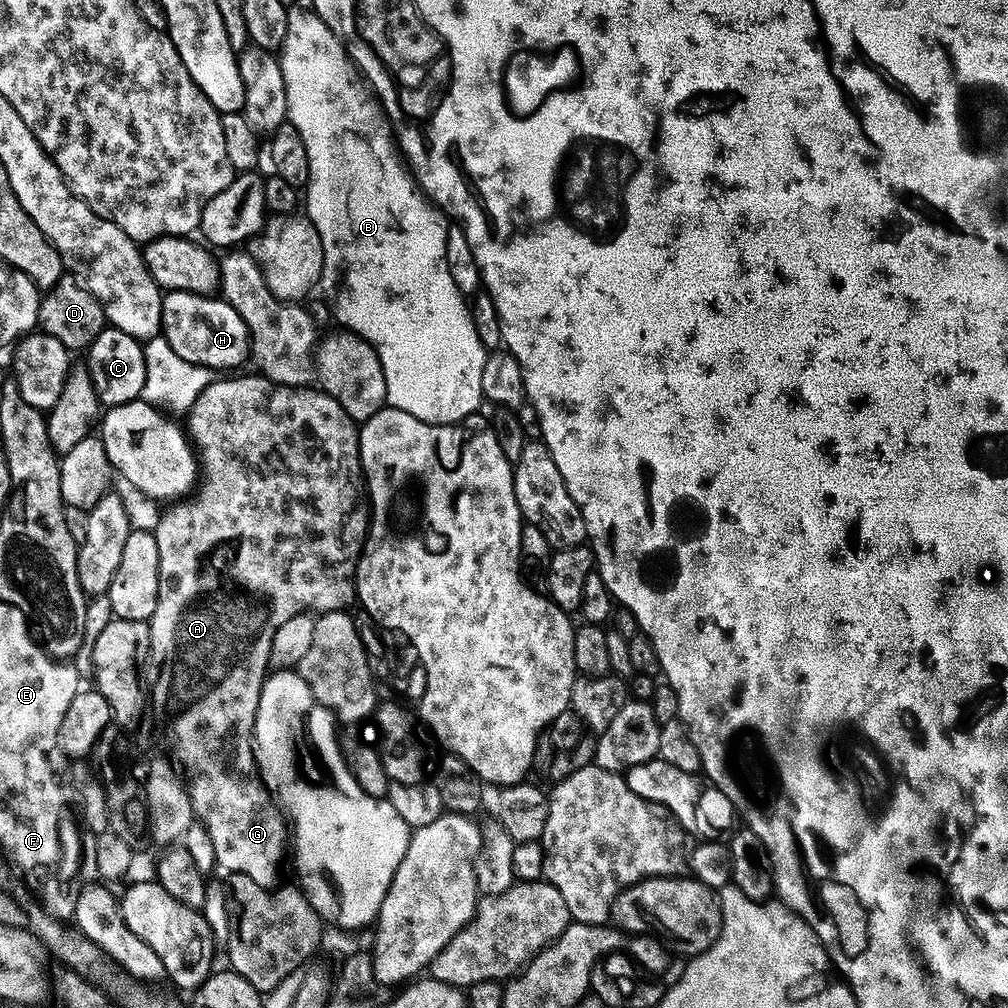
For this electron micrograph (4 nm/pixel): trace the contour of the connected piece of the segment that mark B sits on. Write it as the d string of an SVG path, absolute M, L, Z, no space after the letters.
M300 4L291 5L286 14L286 38L281 42L278 49L278 59L280 62L282 77L285 78L286 90L286 106L288 107L287 123L294 126L294 130L298 130L298 134L302 134L302 142L306 146L306 158L310 166L310 174L308 175L308 183L306 191L302 196L302 204L306 209L308 221L314 226L314 230L318 230L318 238L322 238L322 274L320 275L320 283L318 285L319 291L324 291L324 296L328 299L328 308L332 311L332 316L337 320L341 329L347 330L354 336L359 336L361 340L368 343L373 350L378 354L378 362L382 364L382 374L386 378L386 394L388 399L386 401L387 407L397 408L398 410L406 410L406 414L414 414L414 418L418 418L427 424L459 424L468 419L469 416L479 413L481 411L480 404L484 400L484 391L482 390L482 366L484 365L484 358L486 349L484 343L478 338L478 330L474 330L474 322L472 321L472 309L469 301L458 290L458 286L454 286L454 278L450 278L450 266L448 265L448 255L446 254L446 238L448 237L448 229L450 227L450 220L445 213L441 212L423 192L420 191L415 180L412 179L409 169L406 167L405 161L398 155L397 145L394 143L394 133L381 109L378 107L377 101L363 87L362 89L356 85L358 81L358 73L351 60L348 59L348 52L344 49L344 44L334 34L334 30L330 30L330 26L326 26L326 22L319 16L318 13L312 11L311 7Z

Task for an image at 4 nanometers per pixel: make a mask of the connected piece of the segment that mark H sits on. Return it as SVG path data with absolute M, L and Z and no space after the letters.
M165 291L160 302L160 326L163 338L170 342L174 354L178 354L178 358L186 358L186 362L194 362L213 370L236 370L243 360L249 359L246 322L242 322L234 306L215 295L200 296L196 292Z

